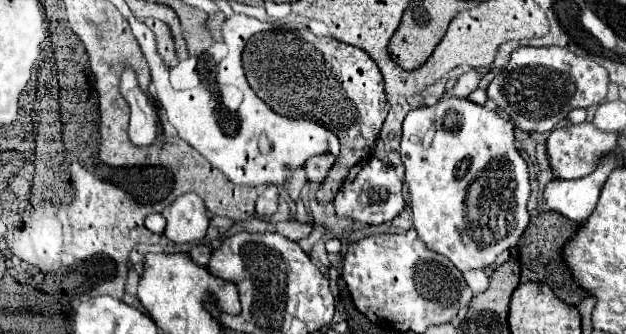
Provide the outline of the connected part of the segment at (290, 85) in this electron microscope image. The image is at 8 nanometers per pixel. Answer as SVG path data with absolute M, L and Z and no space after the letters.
M301 28L253 36L243 54L243 68L251 88L275 112L289 118L309 118L337 134L341 154L317 192L317 202L331 202L349 170L369 156L369 148L375 144L389 112L383 76L375 60L357 46L327 36L315 36L309 28Z

